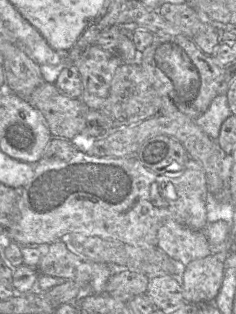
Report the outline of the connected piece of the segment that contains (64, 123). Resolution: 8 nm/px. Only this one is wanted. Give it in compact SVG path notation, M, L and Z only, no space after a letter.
M43 82L27 98L43 115L52 137L71 140L81 133L88 109L79 98L61 93L55 84Z

